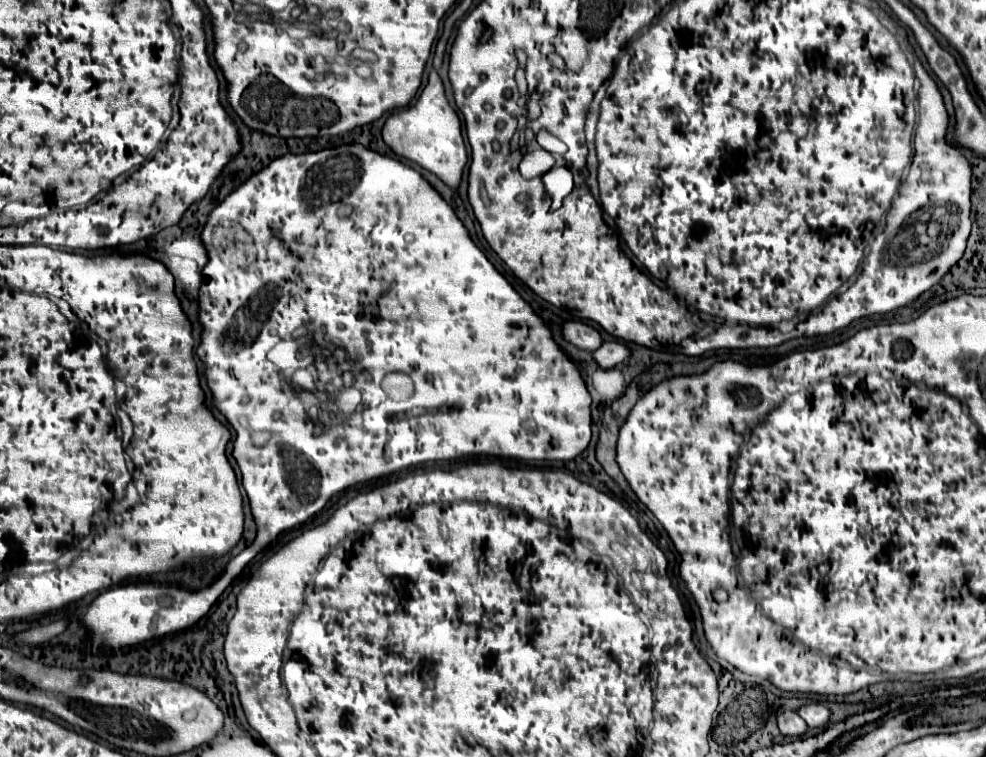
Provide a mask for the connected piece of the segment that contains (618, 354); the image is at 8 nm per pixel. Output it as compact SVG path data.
M612 340L612 342L604 342L598 350L594 350L592 352L592 358L598 362L600 368L608 370L608 368L614 368L620 362L626 362L628 360L628 354L630 352L628 352L628 348L624 344Z

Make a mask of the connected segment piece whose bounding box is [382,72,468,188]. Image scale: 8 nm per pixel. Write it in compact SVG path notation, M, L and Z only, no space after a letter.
M430 72L428 86L422 90L414 108L404 108L386 120L382 128L382 136L384 142L394 150L394 154L436 174L442 182L446 182L446 186L458 188L468 156L462 140L458 114L454 112L454 108L448 104L444 96L444 86L438 72Z

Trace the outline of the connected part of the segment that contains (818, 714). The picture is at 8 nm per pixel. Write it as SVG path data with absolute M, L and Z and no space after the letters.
M806 704L806 706L800 706L796 712L810 728L824 728L830 718L830 710L822 704Z

